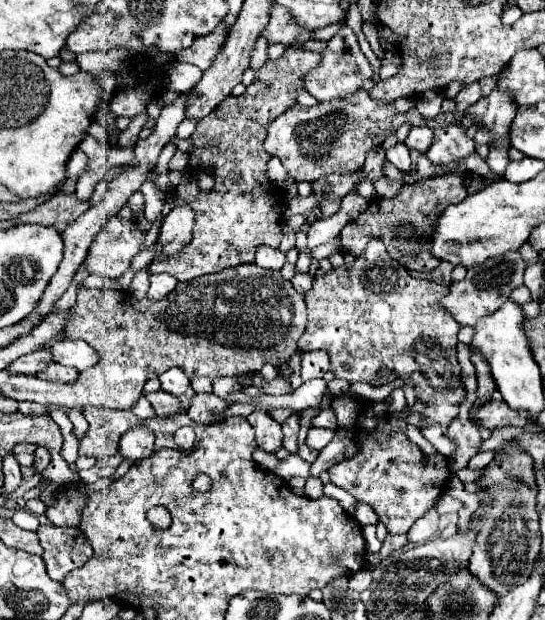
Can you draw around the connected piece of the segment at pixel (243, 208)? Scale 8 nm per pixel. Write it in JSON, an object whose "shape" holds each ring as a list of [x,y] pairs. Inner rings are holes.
{"shape":[[[288,46],[280,58],[268,60],[262,68],[256,70],[254,82],[246,88],[246,92],[242,96],[228,96],[226,100],[222,100],[222,104],[218,104],[218,108],[214,108],[206,118],[202,118],[196,124],[194,134],[188,138],[188,142],[192,144],[192,152],[188,156],[188,164],[184,170],[186,182],[184,182],[184,186],[176,188],[178,202],[188,202],[194,210],[194,236],[192,236],[192,242],[188,246],[184,246],[178,254],[174,254],[166,260],[154,260],[148,266],[150,274],[168,272],[176,280],[188,282],[202,274],[216,274],[230,266],[252,264],[256,248],[262,244],[270,246],[270,248],[280,246],[280,240],[282,240],[280,220],[284,214],[286,198],[282,198],[280,190],[270,182],[268,172],[266,172],[270,154],[260,148],[266,138],[268,120],[278,118],[282,112],[286,112],[286,108],[296,106],[296,96],[298,96],[298,92],[304,90],[304,78],[310,70],[314,70],[318,66],[318,60],[320,60],[320,56],[314,56],[314,52],[310,52],[306,48]],[[200,174],[210,174],[214,178],[212,190],[208,190],[208,192],[200,190],[200,186],[196,182],[196,176],[200,176]]]}

